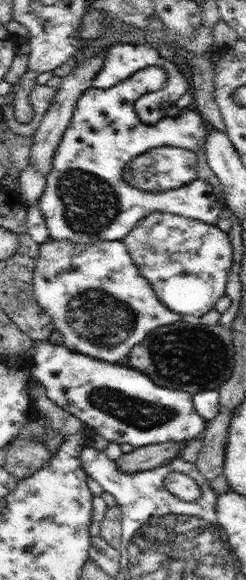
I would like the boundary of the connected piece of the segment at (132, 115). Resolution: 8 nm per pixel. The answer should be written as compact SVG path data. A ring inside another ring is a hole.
M149 66L136 71L131 77L109 89L88 87L77 100L71 123L65 130L53 156L51 171L46 173L46 188L37 203L51 239L67 241L75 245L97 245L101 241L122 241L138 222L153 212L174 213L211 225L216 223L219 214L227 205L223 195L224 187L206 160L204 145L209 125L201 114L191 107L182 110L177 116L165 115L155 124L143 123L136 114L136 99L148 92L162 90L166 84L167 72L161 66ZM161 146L182 147L196 153L197 177L179 189L167 191L143 191L131 187L122 178L123 167L143 152Z

